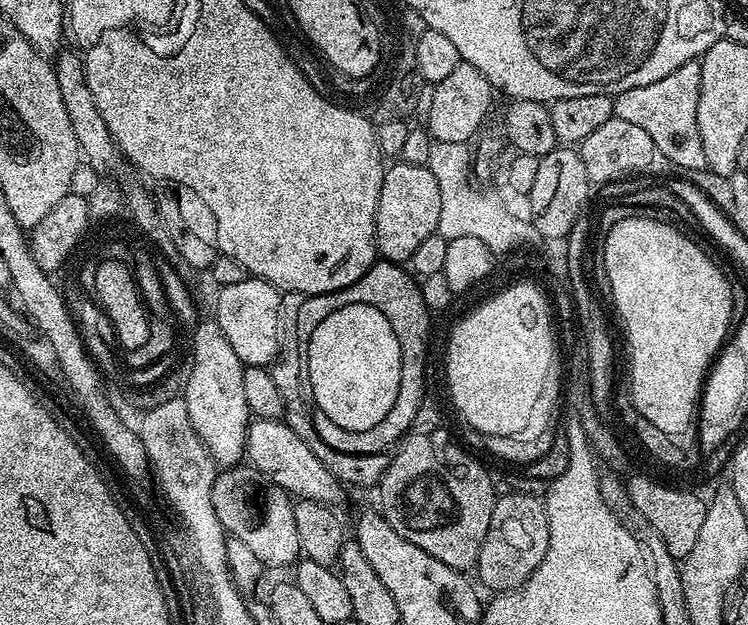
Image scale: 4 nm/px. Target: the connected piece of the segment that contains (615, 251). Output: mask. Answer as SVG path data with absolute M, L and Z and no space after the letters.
M635 218L618 222L603 237L604 272L628 331L626 352L632 368L632 404L641 417L667 436L683 436L686 429L693 427L705 377L730 336L732 284L692 239L689 233L665 222Z

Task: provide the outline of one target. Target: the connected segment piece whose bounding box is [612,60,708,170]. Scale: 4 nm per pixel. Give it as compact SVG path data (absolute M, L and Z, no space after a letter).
M691 60L674 74L666 74L666 78L658 78L658 82L650 82L650 86L634 86L634 90L622 90L618 95L612 97L612 115L622 118L622 122L631 122L633 126L638 126L641 130L646 130L650 134L650 139L654 141L654 146L658 146L661 157L672 164L677 164L680 170L689 168L698 170L706 168L706 154L702 151L702 138L698 135L698 90L702 86L702 70L699 60Z

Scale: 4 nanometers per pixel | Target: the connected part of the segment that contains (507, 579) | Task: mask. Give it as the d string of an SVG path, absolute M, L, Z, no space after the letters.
M526 494L500 496L490 516L490 530L480 547L476 559L475 575L480 575L479 583L489 588L489 593L509 592L525 584L534 570L546 558L550 542L548 515L544 513L543 503L537 497Z

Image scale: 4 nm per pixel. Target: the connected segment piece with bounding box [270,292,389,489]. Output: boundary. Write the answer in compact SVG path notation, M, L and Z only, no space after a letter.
M285 292L280 302L280 311L283 313L280 317L280 352L272 361L270 371L274 378L274 386L278 386L278 394L282 394L284 399L282 419L290 426L290 430L294 430L294 434L298 434L298 438L302 438L302 442L306 442L306 446L314 453L314 458L318 458L318 462L322 462L322 466L326 466L326 470L330 470L330 474L334 474L334 478L341 485L349 484L352 488L375 489L388 468L389 457L384 454L347 456L341 451L334 450L331 446L326 446L312 425L313 413L309 410L307 412L303 402L300 401L300 387L303 389L306 384L306 360L298 346L298 338L296 337L298 334L296 310L304 301L304 297L302 292Z

